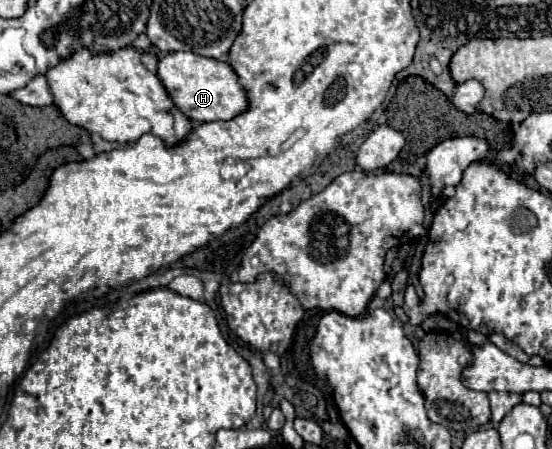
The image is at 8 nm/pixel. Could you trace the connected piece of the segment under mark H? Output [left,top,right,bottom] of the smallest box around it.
[158,51,246,123]

